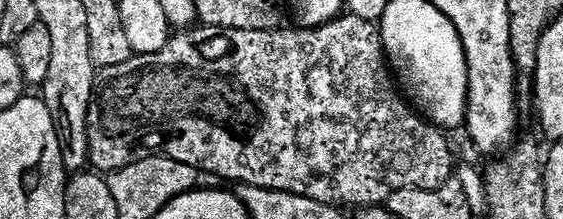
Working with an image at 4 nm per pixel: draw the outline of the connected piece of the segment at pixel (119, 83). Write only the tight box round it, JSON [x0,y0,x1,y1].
[100,16,456,198]

